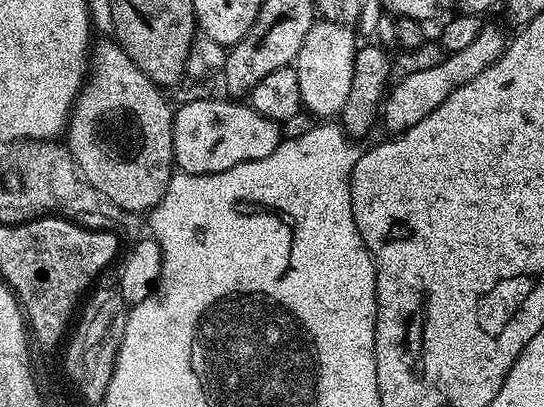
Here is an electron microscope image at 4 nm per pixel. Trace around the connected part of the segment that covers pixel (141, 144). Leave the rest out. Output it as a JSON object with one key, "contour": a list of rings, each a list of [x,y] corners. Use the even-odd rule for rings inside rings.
{"contour":[[[115,41],[97,42],[90,51],[90,66],[86,72],[83,87],[72,104],[66,128],[66,148],[73,159],[82,167],[86,180],[94,185],[103,196],[122,210],[148,213],[158,205],[166,193],[174,174],[172,157],[173,104],[164,100],[165,92],[130,61],[128,54]]]}

